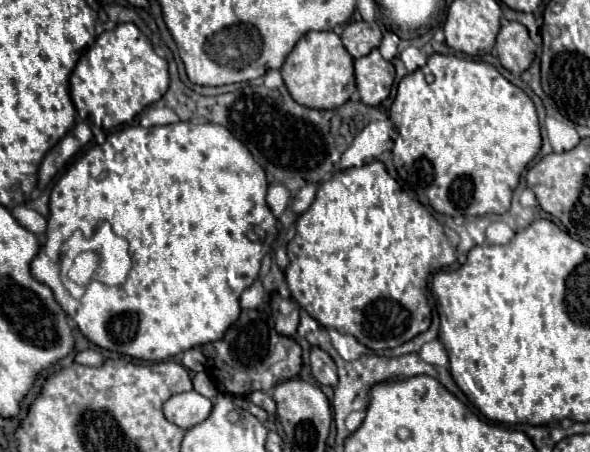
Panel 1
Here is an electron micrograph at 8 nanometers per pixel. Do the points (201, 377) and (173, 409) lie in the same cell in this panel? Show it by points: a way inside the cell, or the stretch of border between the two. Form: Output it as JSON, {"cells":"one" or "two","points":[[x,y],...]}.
{"cells":"two","points":[[193,389],[196,392],[202,394],[202,396],[206,396],[206,398],[214,400]]}

